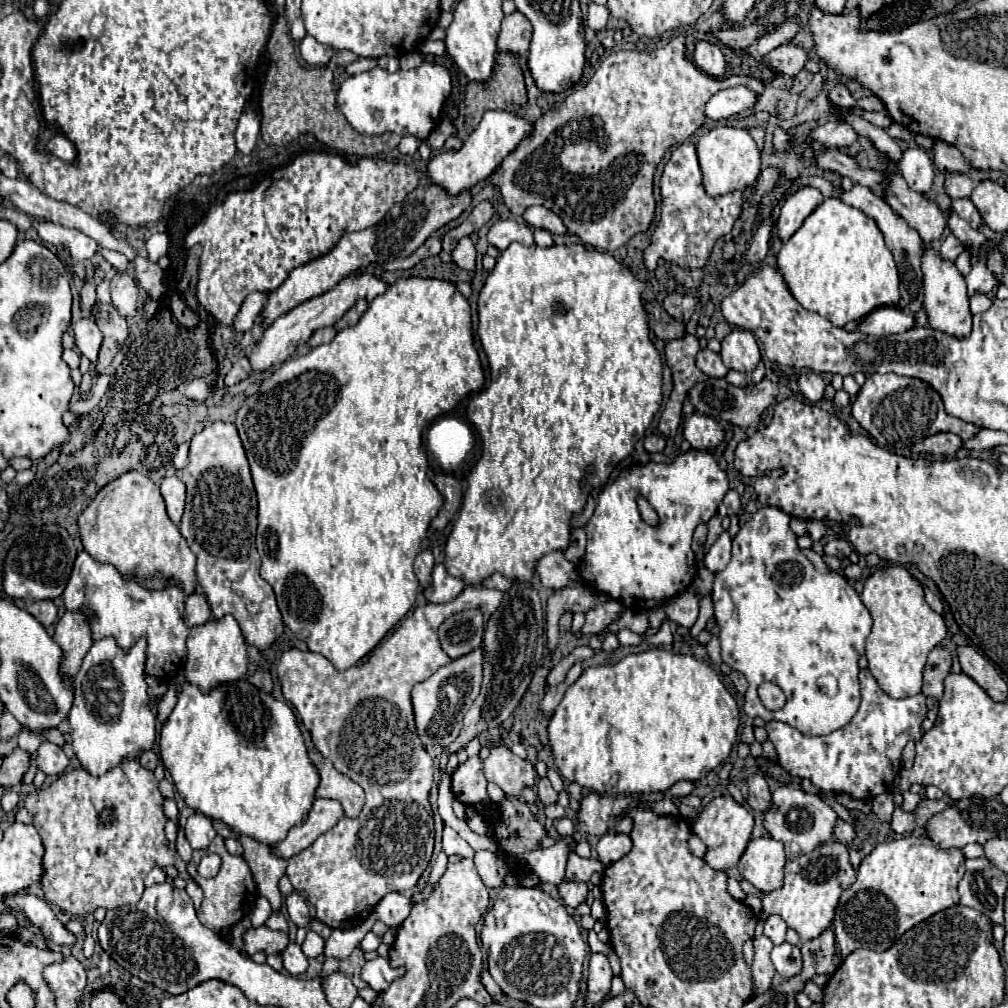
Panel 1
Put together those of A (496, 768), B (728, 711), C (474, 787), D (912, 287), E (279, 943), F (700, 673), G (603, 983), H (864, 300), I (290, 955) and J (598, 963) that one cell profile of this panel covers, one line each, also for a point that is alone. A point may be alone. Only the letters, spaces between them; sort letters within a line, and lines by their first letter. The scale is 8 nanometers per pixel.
A
B F
C
D
E
G J
H
I

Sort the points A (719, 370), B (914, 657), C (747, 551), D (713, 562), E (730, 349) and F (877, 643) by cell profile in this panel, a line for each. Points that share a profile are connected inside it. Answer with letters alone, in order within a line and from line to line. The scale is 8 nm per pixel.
A
B F
C
D
E

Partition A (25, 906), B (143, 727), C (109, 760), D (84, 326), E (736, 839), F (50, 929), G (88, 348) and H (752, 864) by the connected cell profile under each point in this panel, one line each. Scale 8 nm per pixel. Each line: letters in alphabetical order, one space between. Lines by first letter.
A F
B C
D G
E
H

